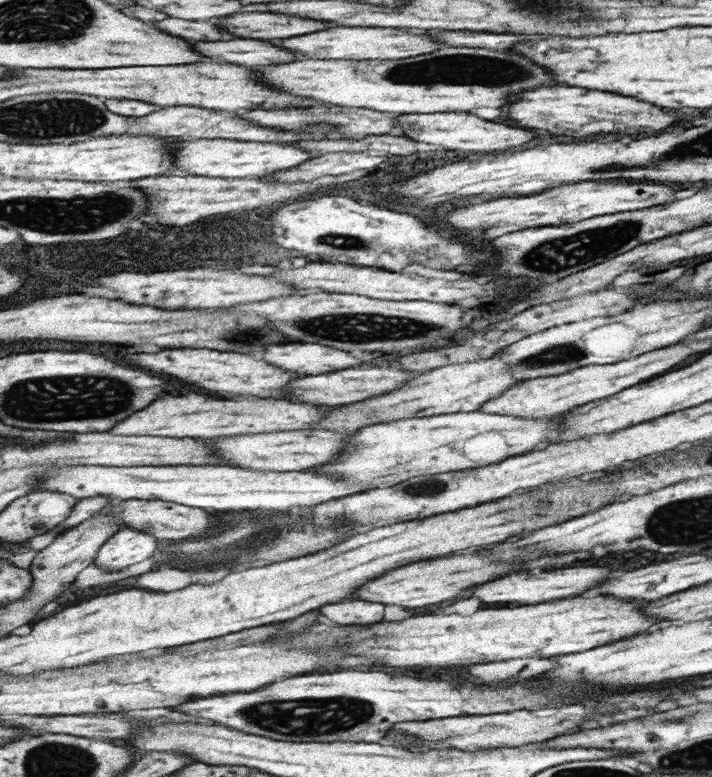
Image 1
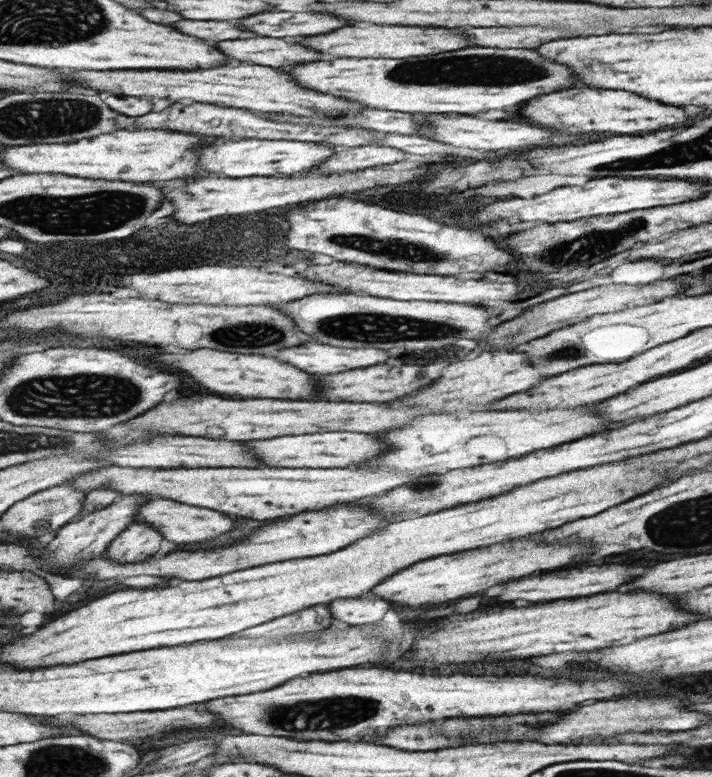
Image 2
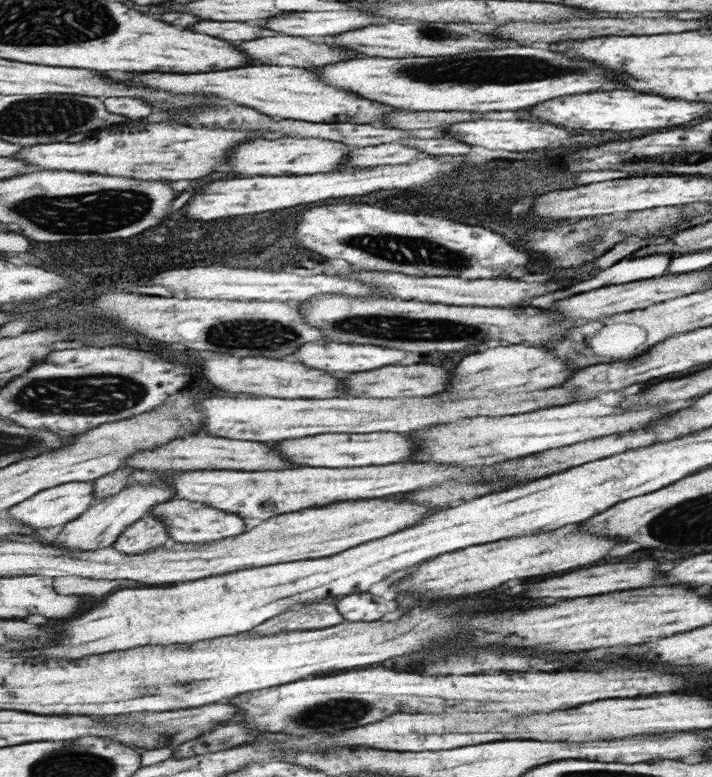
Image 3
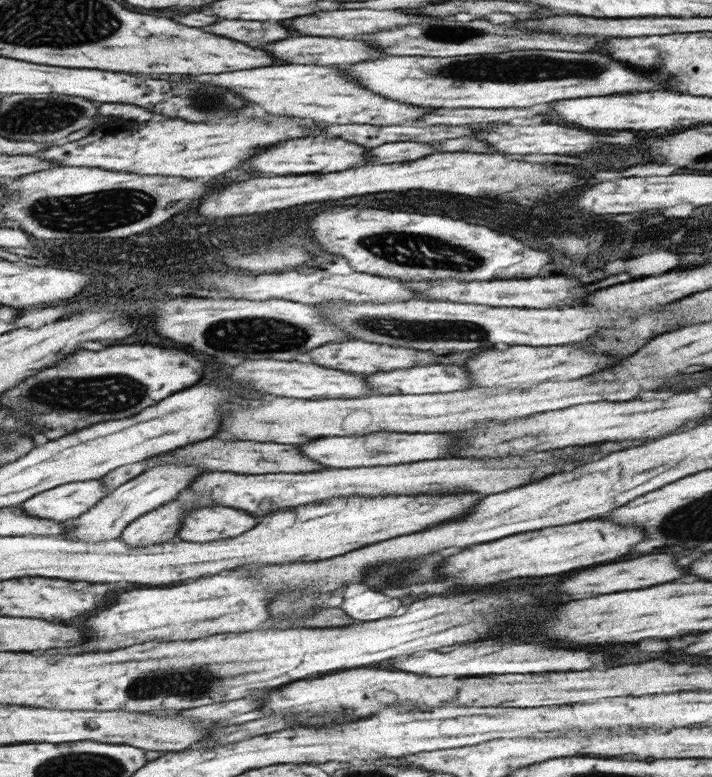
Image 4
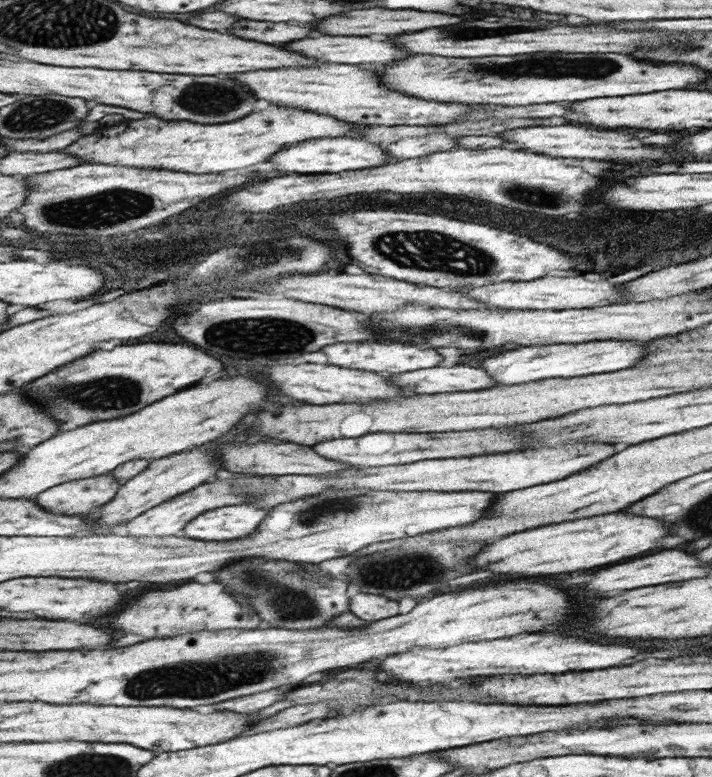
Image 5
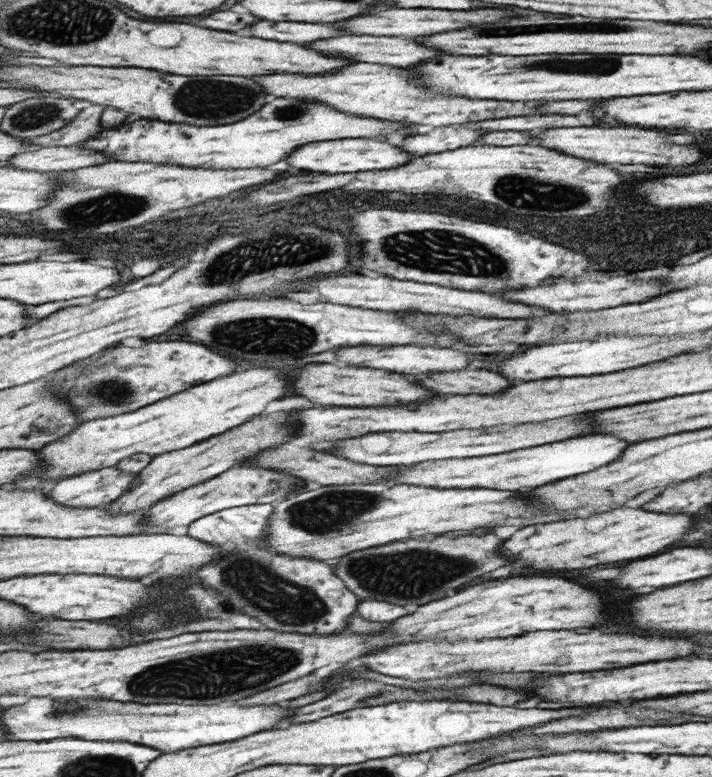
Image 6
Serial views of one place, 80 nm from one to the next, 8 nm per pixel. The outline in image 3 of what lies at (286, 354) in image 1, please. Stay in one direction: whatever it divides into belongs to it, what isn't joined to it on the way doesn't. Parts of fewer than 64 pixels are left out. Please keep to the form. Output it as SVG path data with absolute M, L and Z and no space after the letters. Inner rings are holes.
M309 342L295 356L305 366L325 372L365 372L397 364L403 358L403 351L373 344Z

